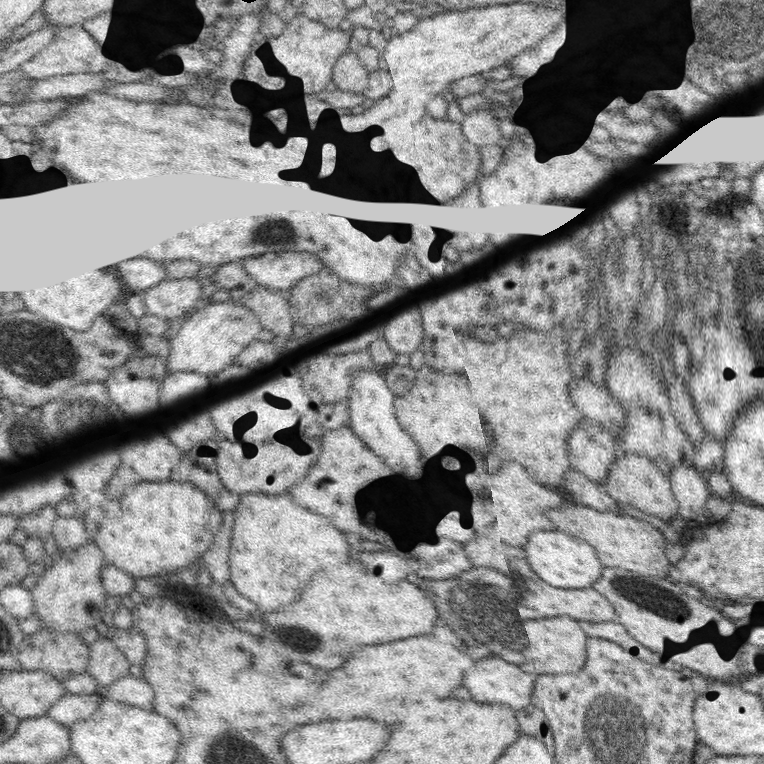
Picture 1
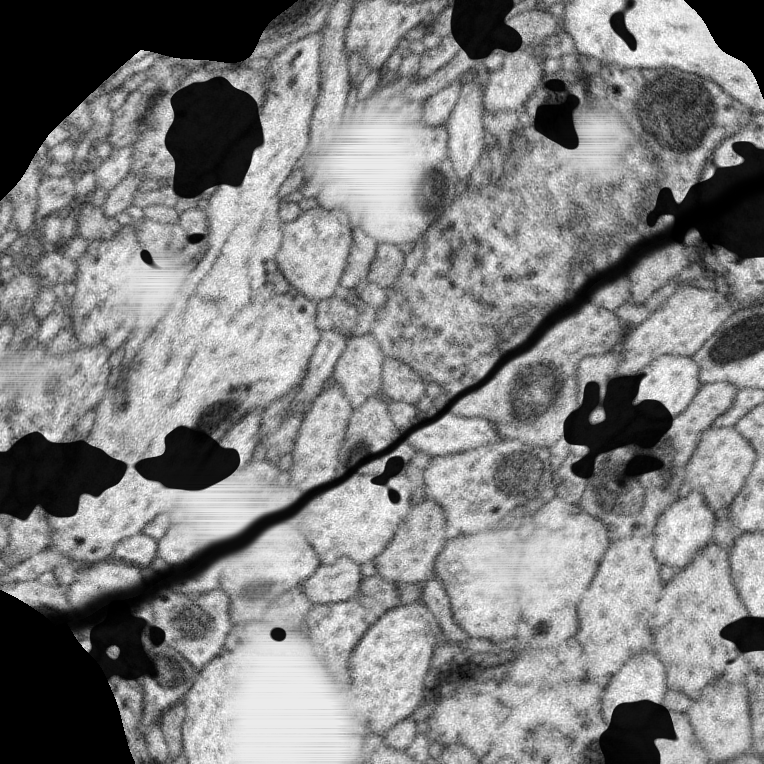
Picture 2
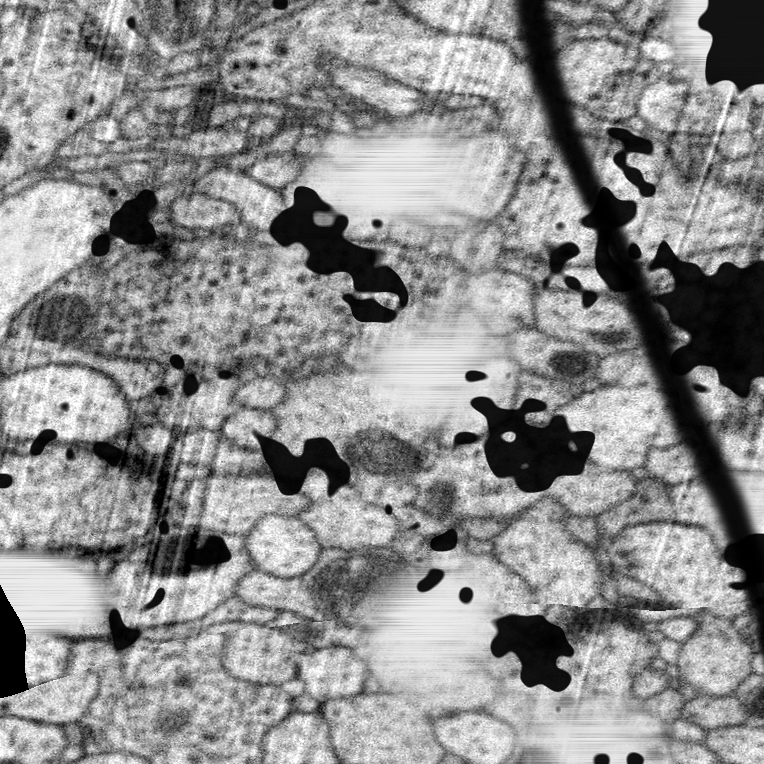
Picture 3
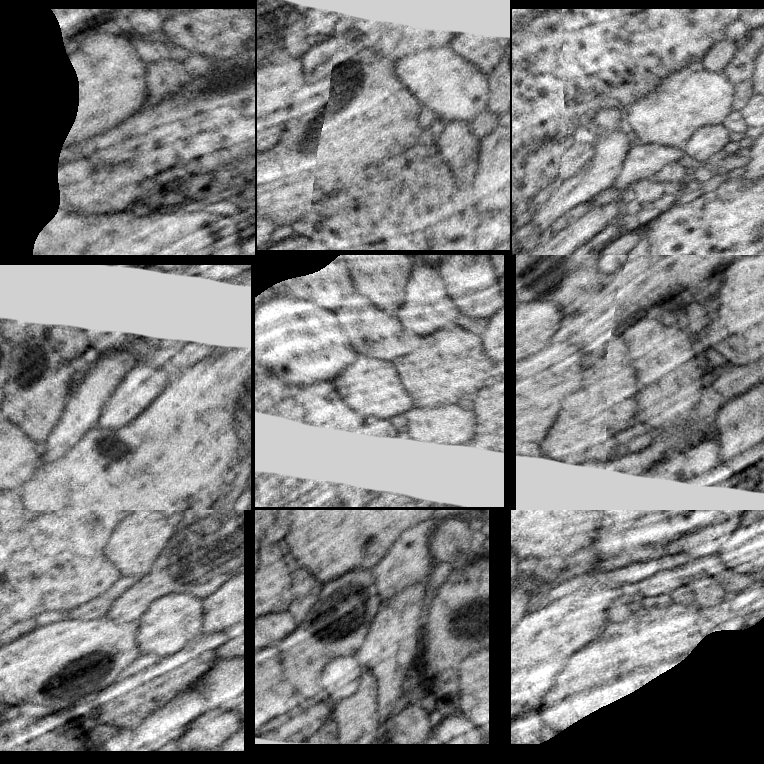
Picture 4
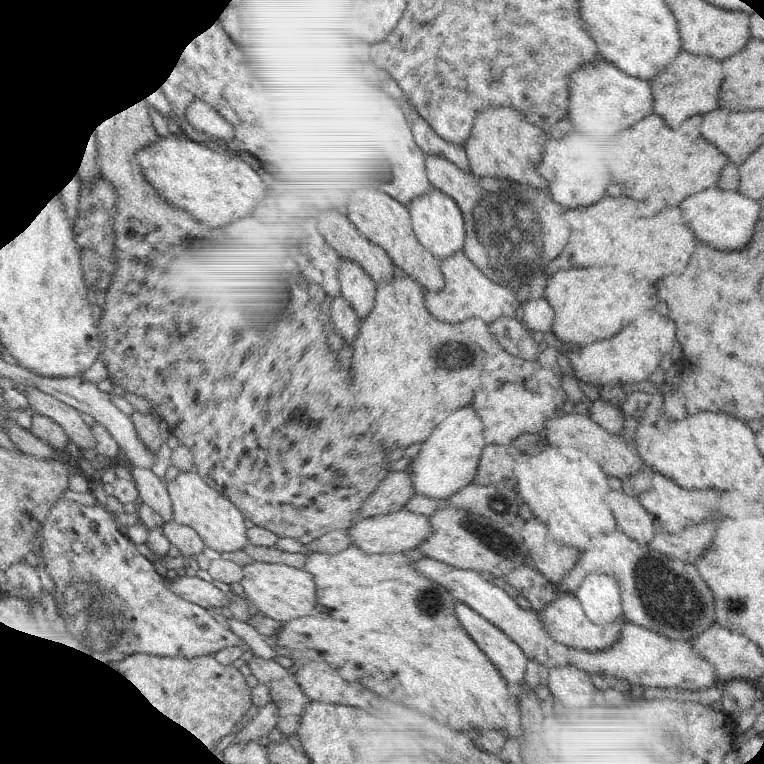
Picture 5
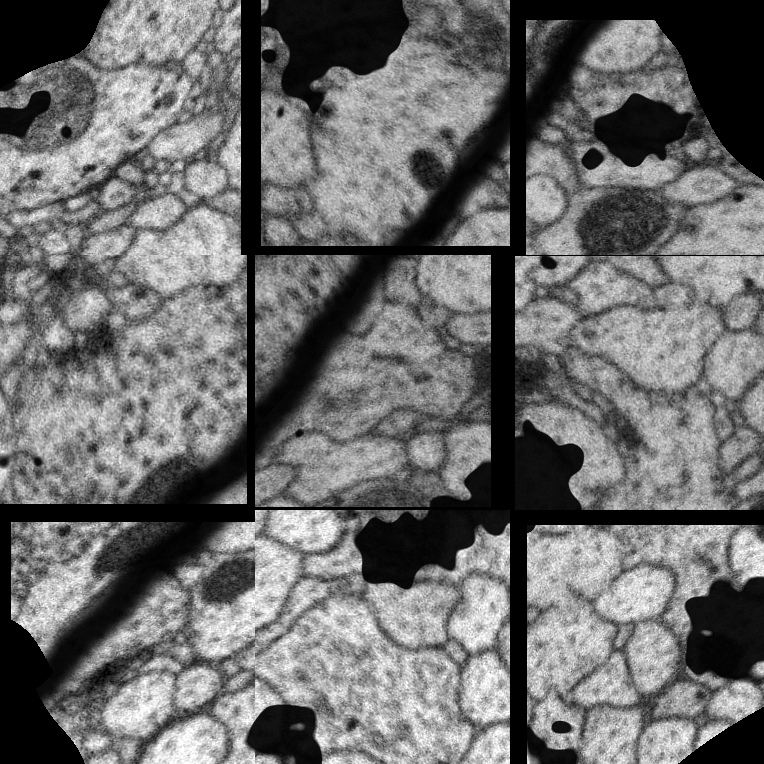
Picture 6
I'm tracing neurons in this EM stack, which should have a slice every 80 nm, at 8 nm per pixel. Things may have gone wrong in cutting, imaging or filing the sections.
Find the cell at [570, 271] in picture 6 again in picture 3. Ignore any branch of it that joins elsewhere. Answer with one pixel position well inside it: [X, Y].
[683, 462]

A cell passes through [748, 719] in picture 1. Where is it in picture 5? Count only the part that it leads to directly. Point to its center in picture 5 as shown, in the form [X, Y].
[378, 3]

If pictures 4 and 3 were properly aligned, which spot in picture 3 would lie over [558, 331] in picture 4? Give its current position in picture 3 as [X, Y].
[504, 718]

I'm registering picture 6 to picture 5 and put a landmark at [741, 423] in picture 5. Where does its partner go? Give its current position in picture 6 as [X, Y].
[685, 388]

